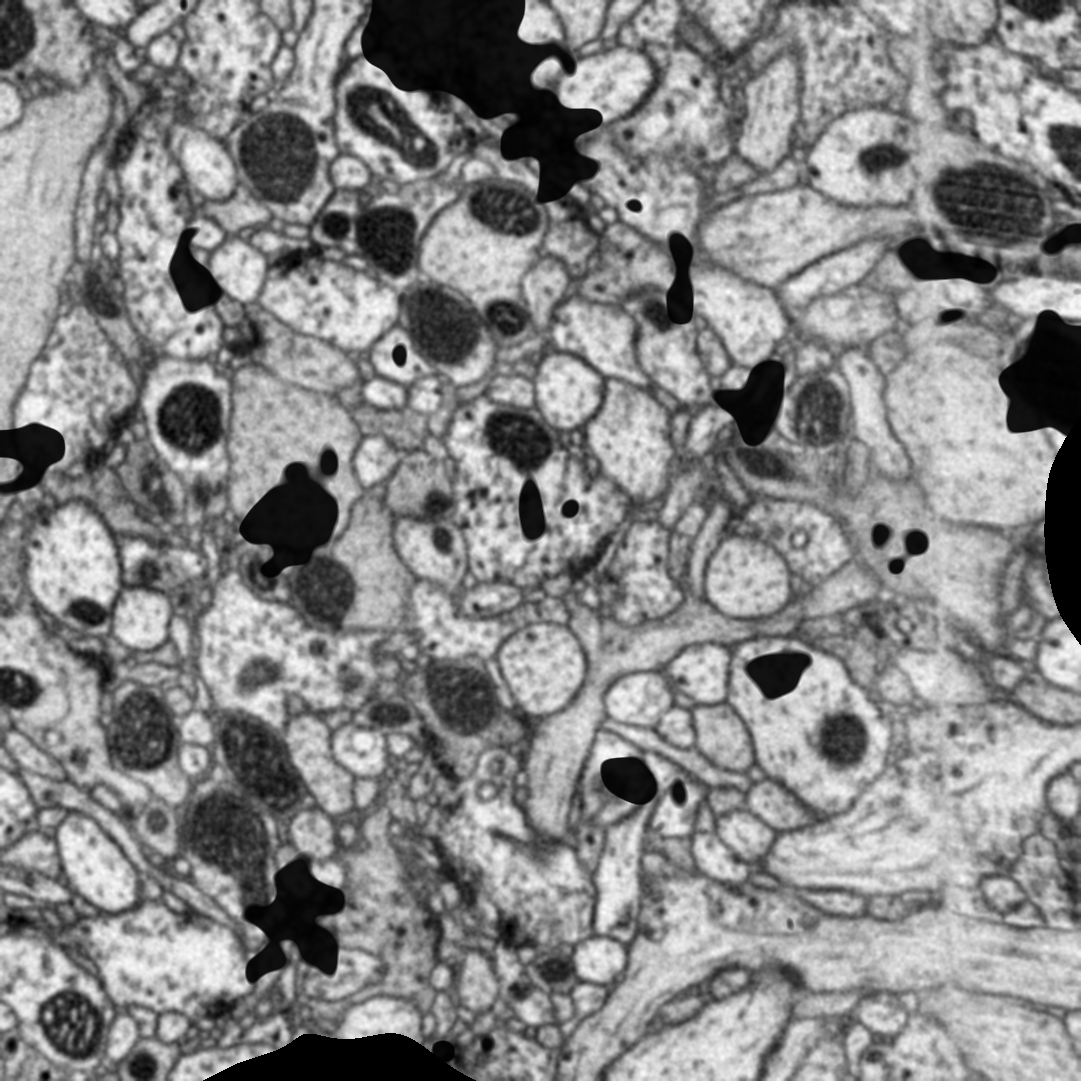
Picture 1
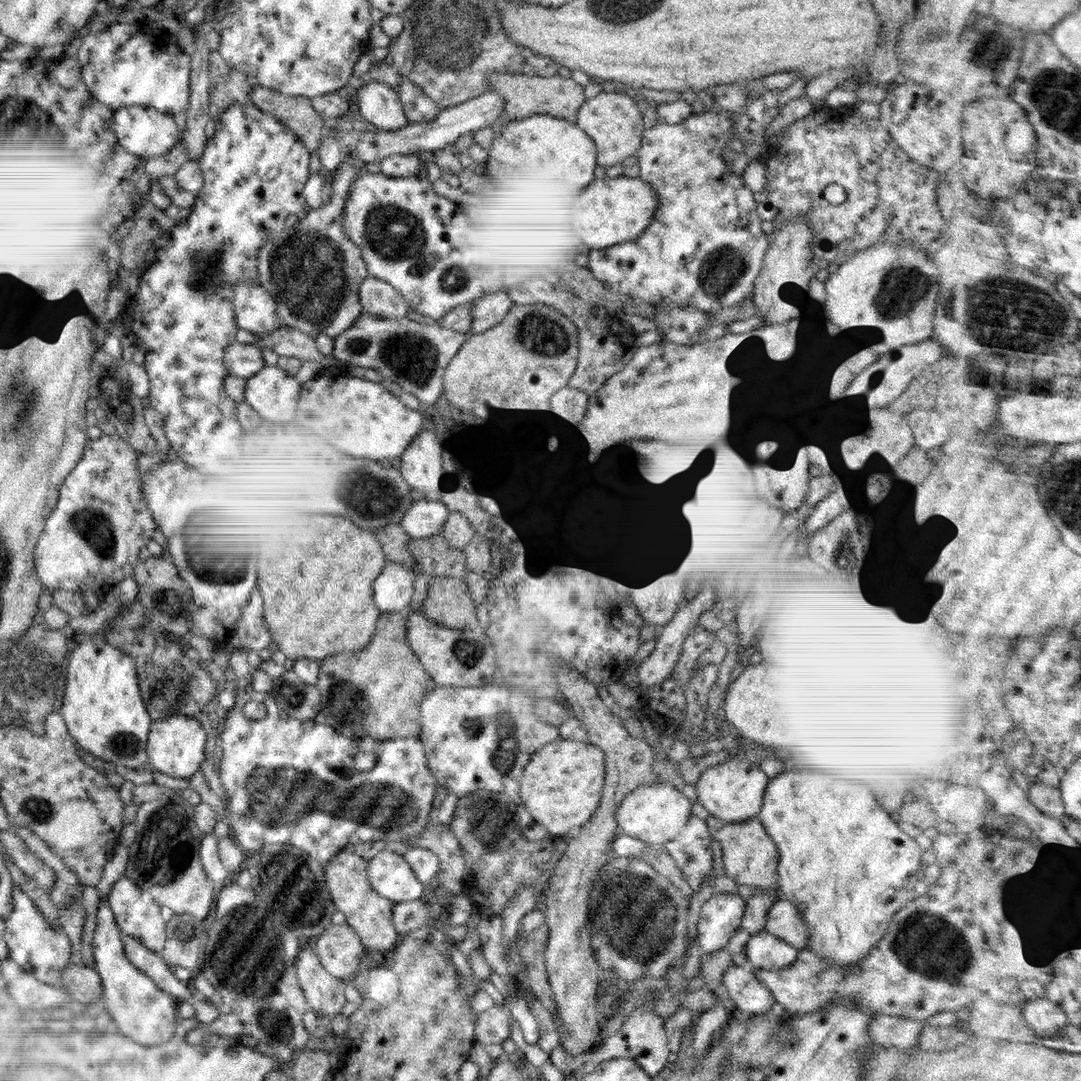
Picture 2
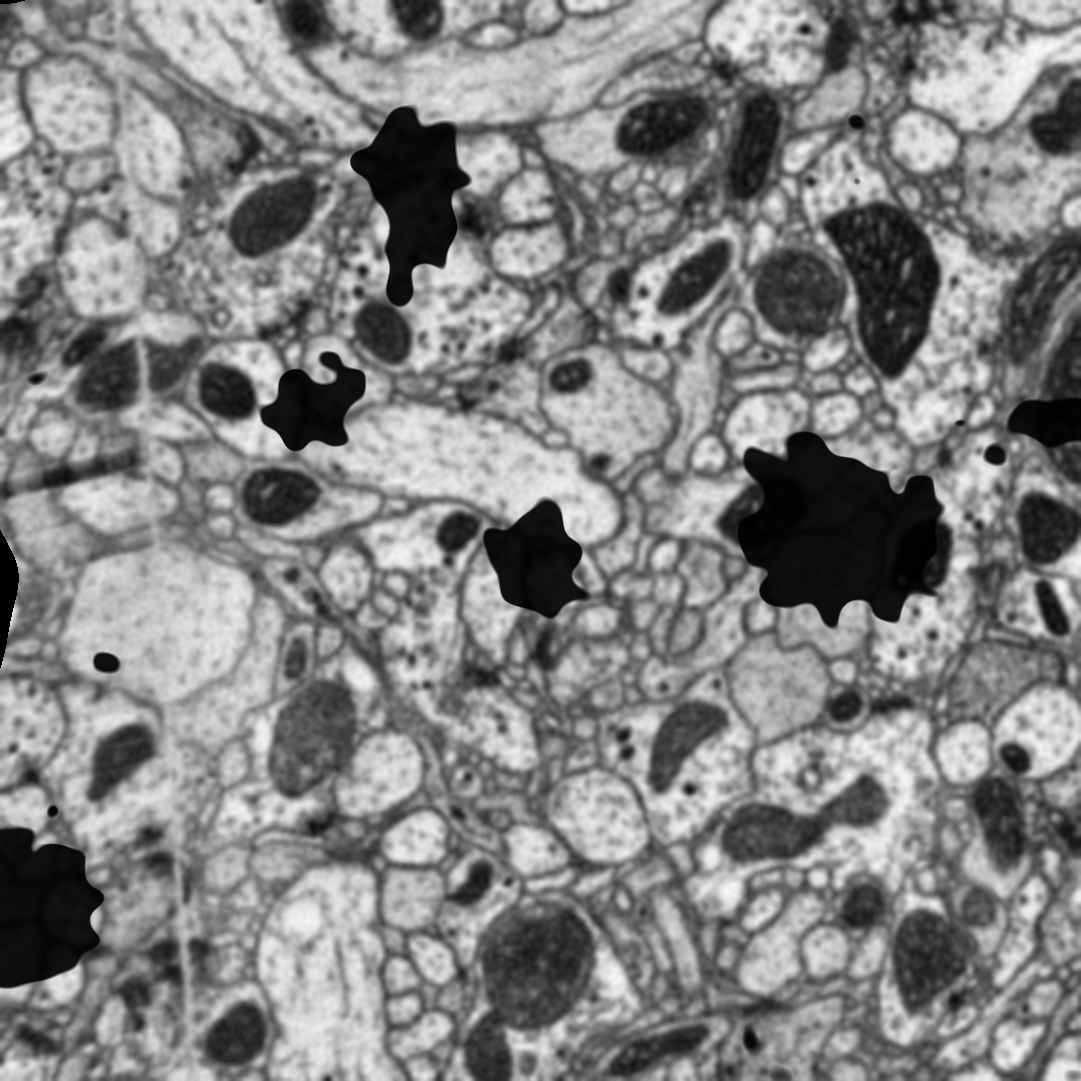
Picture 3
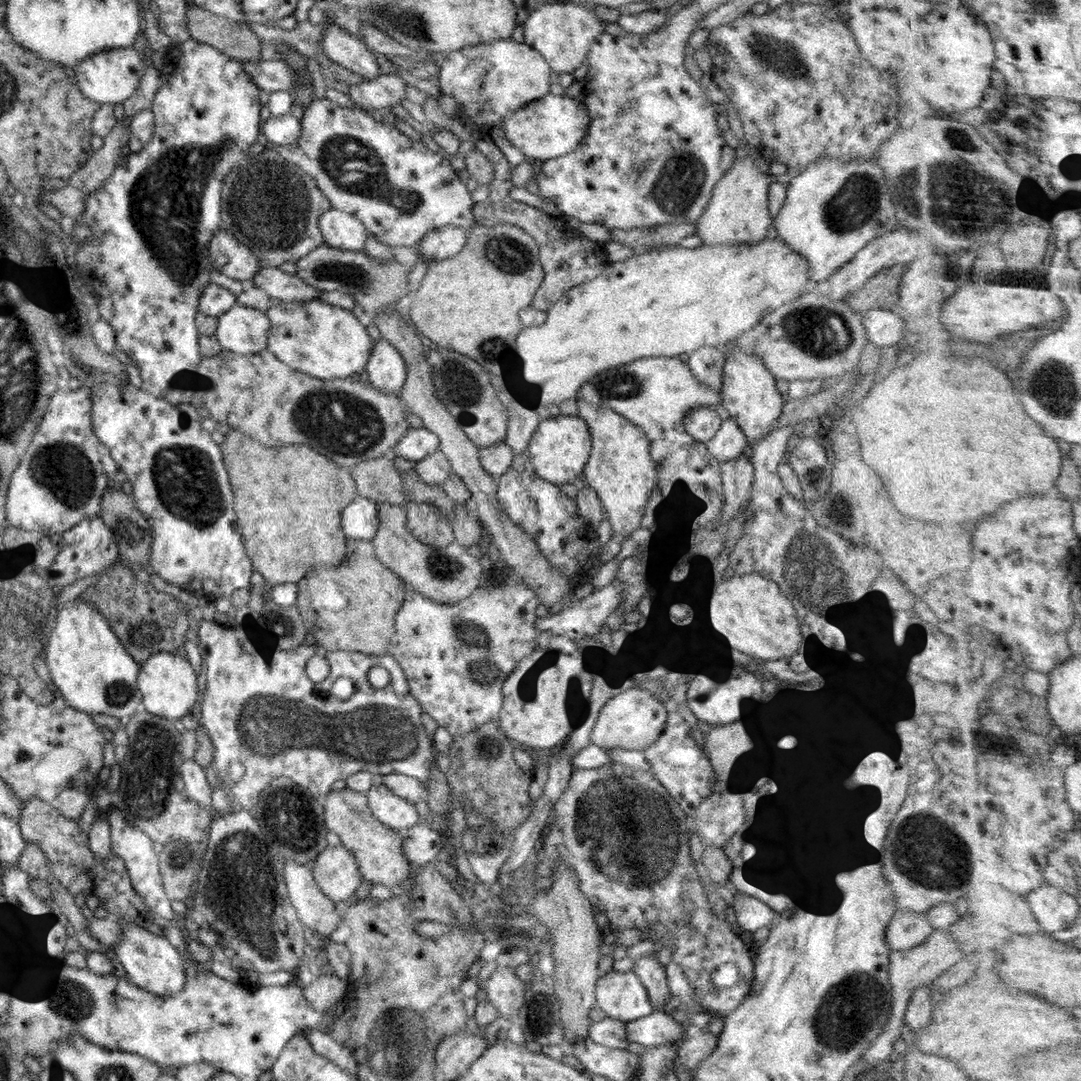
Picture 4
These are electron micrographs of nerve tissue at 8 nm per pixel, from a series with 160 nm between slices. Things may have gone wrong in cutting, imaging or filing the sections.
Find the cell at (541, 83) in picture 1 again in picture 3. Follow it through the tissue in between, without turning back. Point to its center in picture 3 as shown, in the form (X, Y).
(530, 198)

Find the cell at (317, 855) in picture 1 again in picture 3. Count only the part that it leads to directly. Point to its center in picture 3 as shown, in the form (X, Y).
(826, 949)

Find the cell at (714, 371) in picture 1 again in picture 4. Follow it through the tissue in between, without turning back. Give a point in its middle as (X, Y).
(707, 364)

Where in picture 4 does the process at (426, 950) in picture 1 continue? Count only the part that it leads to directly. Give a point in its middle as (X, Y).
(404, 998)

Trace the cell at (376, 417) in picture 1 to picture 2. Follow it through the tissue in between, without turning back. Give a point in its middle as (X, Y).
(436, 559)

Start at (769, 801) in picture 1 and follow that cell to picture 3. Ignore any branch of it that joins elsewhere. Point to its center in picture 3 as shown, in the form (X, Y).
(399, 976)

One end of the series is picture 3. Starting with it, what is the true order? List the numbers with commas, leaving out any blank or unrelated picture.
3, 4, 2, 1

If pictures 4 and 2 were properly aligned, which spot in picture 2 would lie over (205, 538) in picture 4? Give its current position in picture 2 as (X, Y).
(224, 604)

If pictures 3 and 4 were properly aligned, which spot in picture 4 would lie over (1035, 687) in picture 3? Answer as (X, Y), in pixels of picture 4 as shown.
(88, 634)

